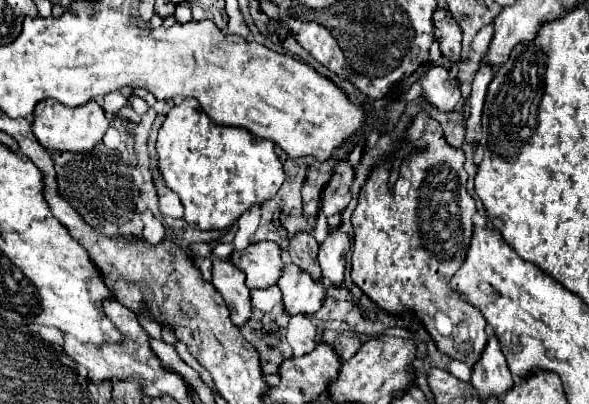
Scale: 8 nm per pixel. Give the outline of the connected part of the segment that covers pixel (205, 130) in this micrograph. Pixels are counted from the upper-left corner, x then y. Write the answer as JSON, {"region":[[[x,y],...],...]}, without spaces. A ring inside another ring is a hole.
{"region":[[[185,98],[179,106],[173,106],[173,108],[169,110],[169,114],[167,114],[163,126],[159,128],[159,136],[157,136],[157,160],[159,160],[159,174],[161,174],[163,182],[165,182],[165,186],[167,186],[169,190],[173,190],[173,192],[181,198],[181,204],[185,206],[185,216],[183,216],[183,218],[187,220],[187,224],[189,224],[191,228],[197,228],[197,230],[227,230],[227,228],[231,228],[231,226],[239,220],[239,216],[241,216],[243,212],[247,212],[251,206],[263,204],[263,202],[271,200],[271,198],[275,196],[275,192],[281,188],[283,180],[285,180],[283,164],[281,164],[281,160],[277,158],[277,154],[275,154],[275,142],[271,142],[271,140],[257,140],[257,138],[255,138],[251,132],[247,132],[245,128],[219,126],[219,124],[211,122],[209,116],[201,110],[201,106],[199,106],[199,102],[197,102],[195,98]]]}

